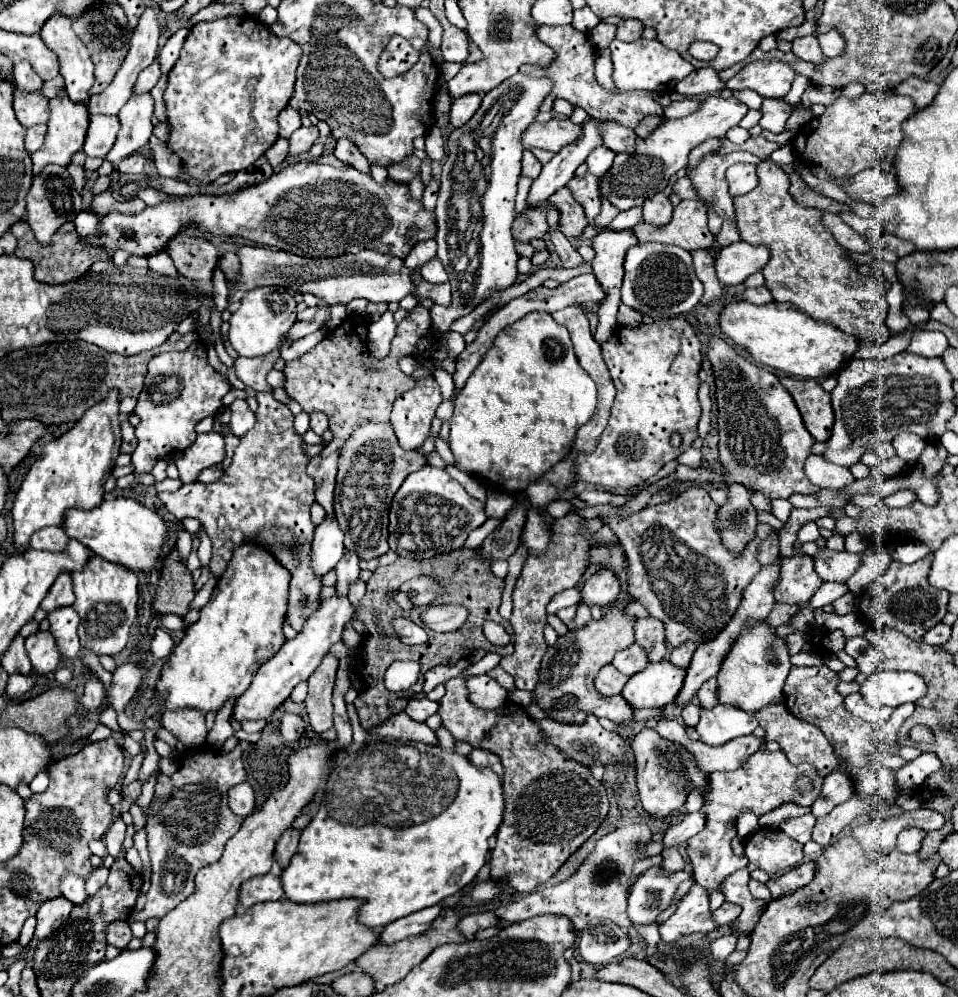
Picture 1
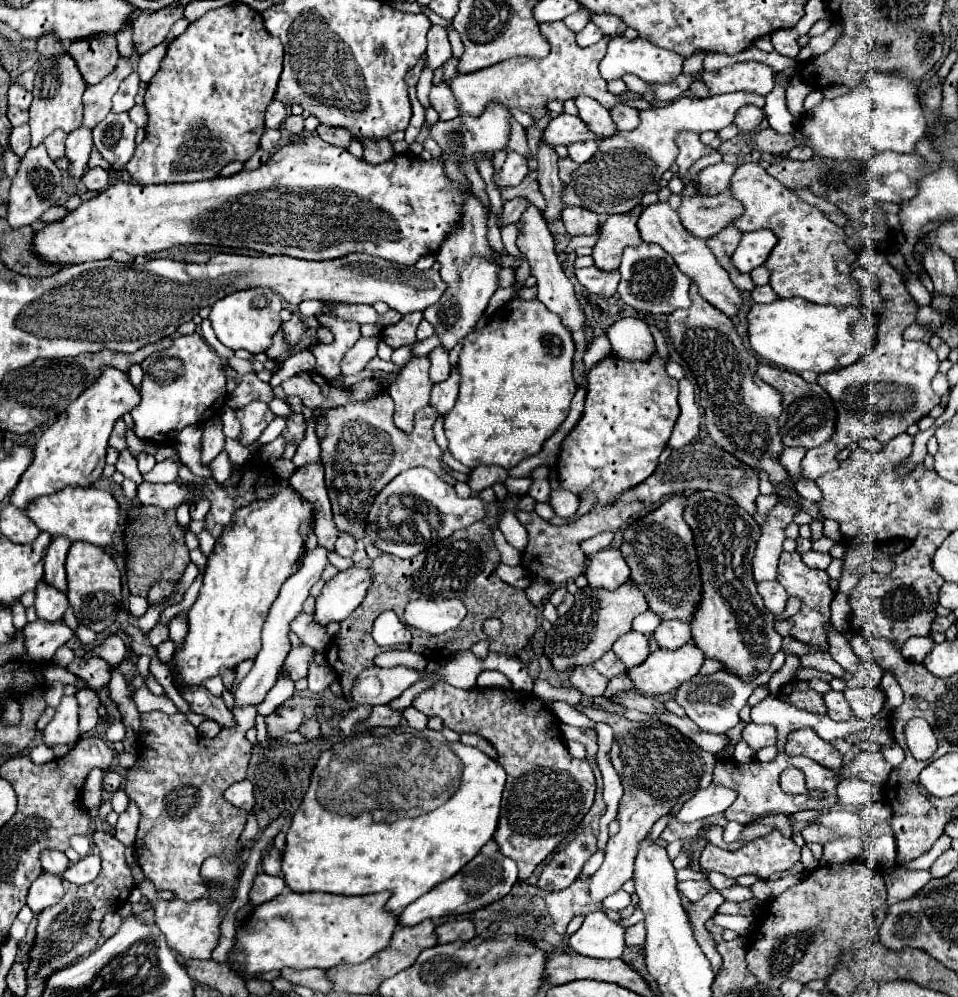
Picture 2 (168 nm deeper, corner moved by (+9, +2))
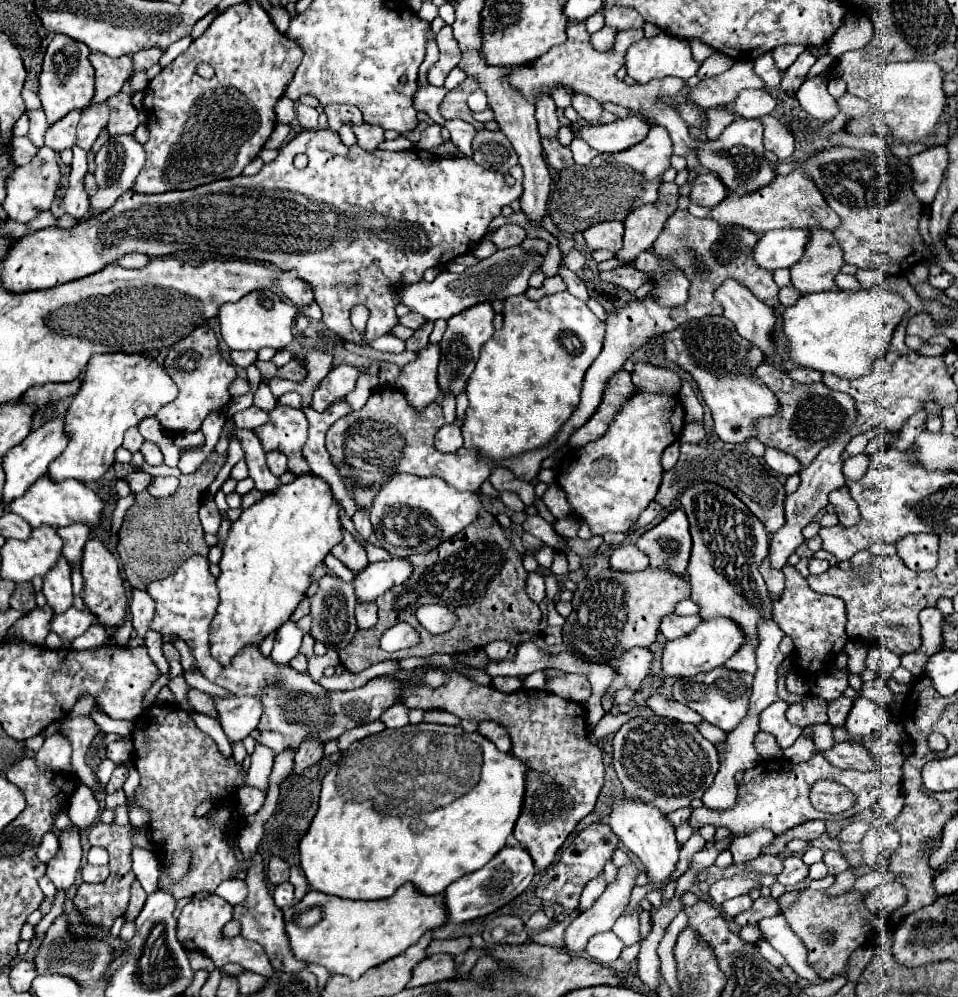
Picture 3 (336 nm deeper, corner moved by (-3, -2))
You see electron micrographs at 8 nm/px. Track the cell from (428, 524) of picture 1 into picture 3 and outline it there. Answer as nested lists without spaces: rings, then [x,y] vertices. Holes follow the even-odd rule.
[[[396,474],[376,496],[370,508],[370,520],[378,546],[392,556],[406,558],[410,554],[426,554],[450,540],[468,524],[472,524],[482,510],[480,496],[474,492],[458,492],[438,476],[420,478],[412,474]]]

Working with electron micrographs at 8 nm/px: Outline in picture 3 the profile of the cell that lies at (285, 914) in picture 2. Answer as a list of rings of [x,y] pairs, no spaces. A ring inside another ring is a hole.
[[[412,884],[400,886],[396,894],[392,894],[390,898],[370,900],[370,902],[344,900],[344,898],[336,898],[336,896],[310,890],[298,904],[284,910],[284,922],[286,922],[286,934],[288,934],[292,954],[298,960],[320,964],[330,974],[344,974],[352,980],[358,980],[366,970],[402,954],[406,948],[416,944],[426,930],[442,926],[444,924],[444,904],[440,902],[440,896],[418,894]]]

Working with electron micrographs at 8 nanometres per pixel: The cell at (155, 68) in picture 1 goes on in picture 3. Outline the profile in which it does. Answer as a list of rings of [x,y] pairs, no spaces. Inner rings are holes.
[[[120,92],[108,100],[110,104],[110,122],[108,122],[108,132],[110,134],[128,134],[134,132],[136,126],[140,124],[138,112],[132,104],[132,94]]]

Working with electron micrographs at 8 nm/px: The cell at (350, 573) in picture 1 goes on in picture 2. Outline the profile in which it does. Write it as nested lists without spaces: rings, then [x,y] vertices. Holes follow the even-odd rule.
[[[340,534],[336,540],[336,554],[350,558],[354,554],[354,546],[356,546],[358,538],[352,538],[352,534]]]

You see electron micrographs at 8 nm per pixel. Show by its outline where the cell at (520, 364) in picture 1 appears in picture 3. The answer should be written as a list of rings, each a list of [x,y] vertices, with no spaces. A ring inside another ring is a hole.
[[[570,292],[544,296],[538,302],[526,294],[506,298],[504,326],[482,346],[476,368],[466,384],[470,404],[462,426],[464,448],[474,450],[480,458],[500,462],[548,446],[580,404],[584,374],[596,360],[596,354],[600,354],[602,340],[604,324],[592,314],[586,302],[574,298]]]

